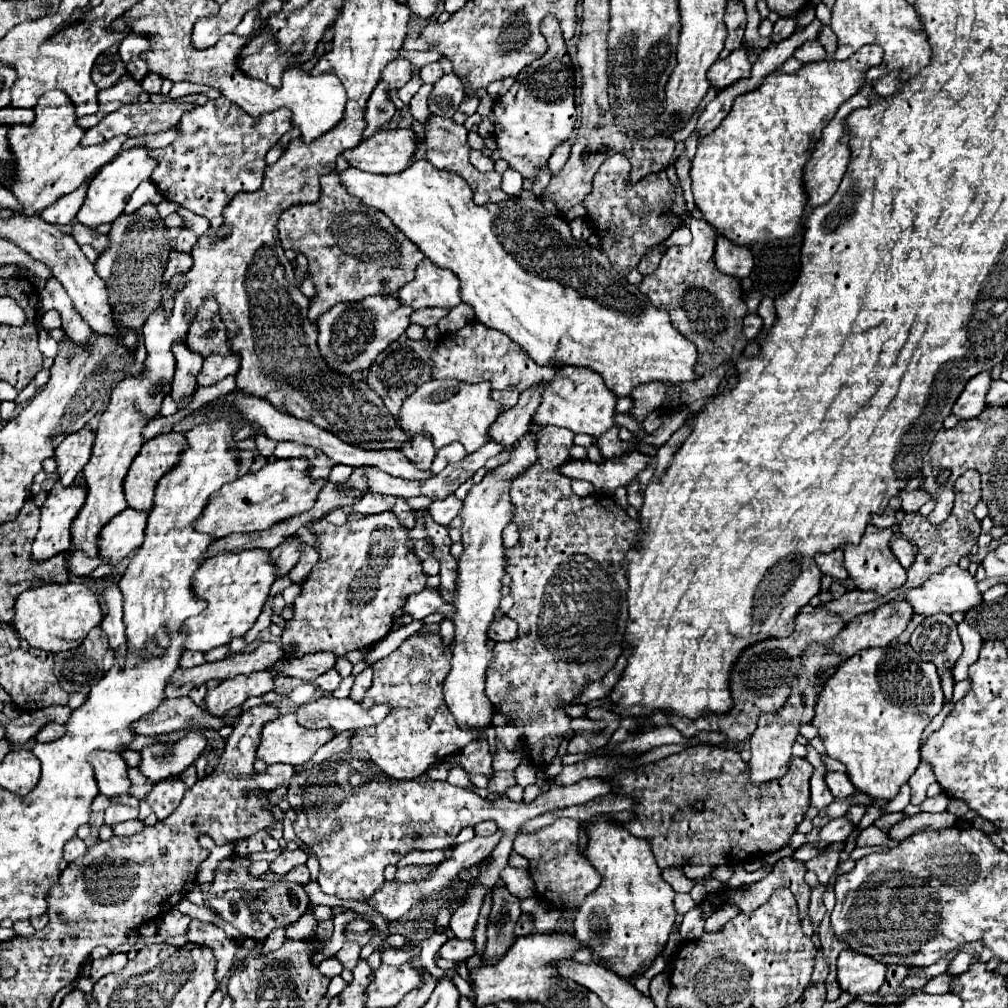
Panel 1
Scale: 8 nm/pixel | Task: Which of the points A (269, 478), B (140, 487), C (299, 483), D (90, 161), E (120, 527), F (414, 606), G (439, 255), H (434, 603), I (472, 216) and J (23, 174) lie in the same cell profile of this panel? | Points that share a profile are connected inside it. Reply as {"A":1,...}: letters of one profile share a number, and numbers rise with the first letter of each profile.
{"A":1,"B":2,"C":1,"D":3,"E":4,"F":5,"G":6,"H":5,"I":6,"J":3}

